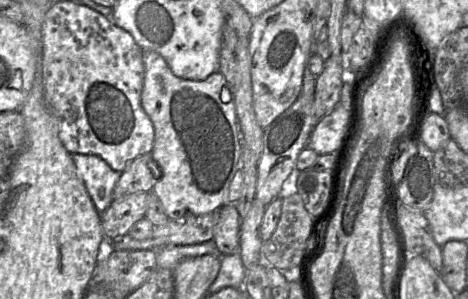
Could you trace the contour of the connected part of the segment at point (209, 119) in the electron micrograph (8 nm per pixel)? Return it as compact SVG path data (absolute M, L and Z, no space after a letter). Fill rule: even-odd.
M143 50L142 54L144 64L144 81L141 91L141 106L145 113L152 121L154 127L154 145L151 150L151 156L157 163L161 170L161 177L154 185L152 192L158 197L165 214L171 220L182 220L188 215L204 215L213 211L217 211L226 204L226 197L229 186L236 172L241 169L242 145L241 145L241 131L237 121L236 107L234 98L228 103L221 100L220 95L224 87L229 87L225 77L216 71L209 77L202 81L185 80L175 76L169 68L166 61L158 53L150 50Z

